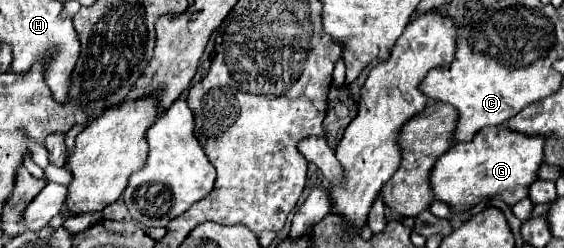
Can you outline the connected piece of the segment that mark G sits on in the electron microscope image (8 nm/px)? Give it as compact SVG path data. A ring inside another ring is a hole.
M505 126L483 128L471 142L457 142L447 150L431 172L435 198L453 210L467 210L485 198L499 198L507 206L529 196L529 186L539 180L539 168L545 164L545 138L529 138L529 134L513 134Z

